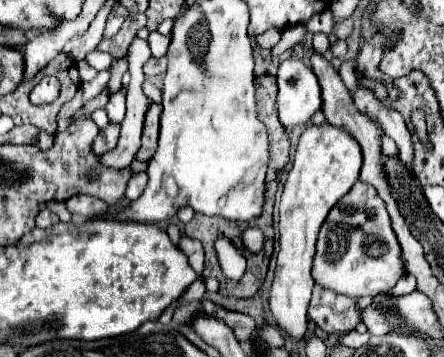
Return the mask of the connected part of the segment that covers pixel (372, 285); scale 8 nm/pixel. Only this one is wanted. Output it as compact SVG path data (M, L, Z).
M357 180L351 186L351 192L347 192L335 208L331 208L327 220L323 222L317 238L317 252L313 258L313 280L319 282L325 288L335 290L337 294L345 296L377 296L381 292L389 292L397 280L405 276L403 256L399 248L399 240L391 228L389 214L385 210L385 202L379 198L377 190L361 180Z

